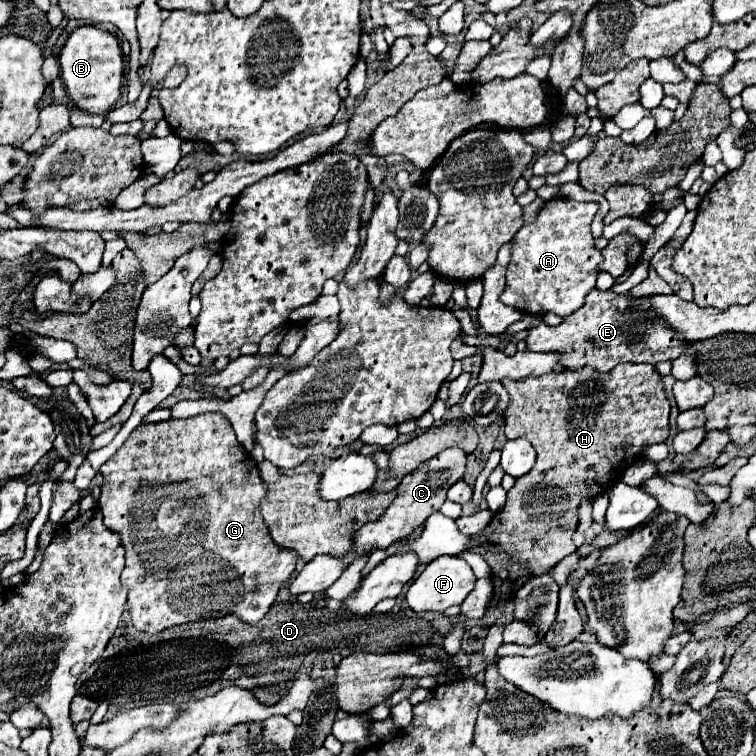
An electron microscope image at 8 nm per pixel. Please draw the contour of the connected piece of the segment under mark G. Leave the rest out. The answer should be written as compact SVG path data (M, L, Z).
M200 413L188 419L170 419L162 423L150 423L150 425L138 425L126 439L126 443L100 467L100 473L106 477L106 483L102 487L100 505L104 515L106 529L120 533L120 541L126 549L126 567L122 571L120 581L128 587L128 611L132 617L132 625L138 631L146 633L158 633L174 625L190 623L190 621L206 621L206 619L220 619L226 615L236 615L240 621L248 625L256 625L272 607L278 591L282 585L290 579L294 565L296 565L296 553L282 553L278 545L272 541L266 523L260 515L260 499L266 495L266 487L262 485L262 479L258 475L258 469L252 461L252 457L238 445L234 429L230 421L220 413Z

